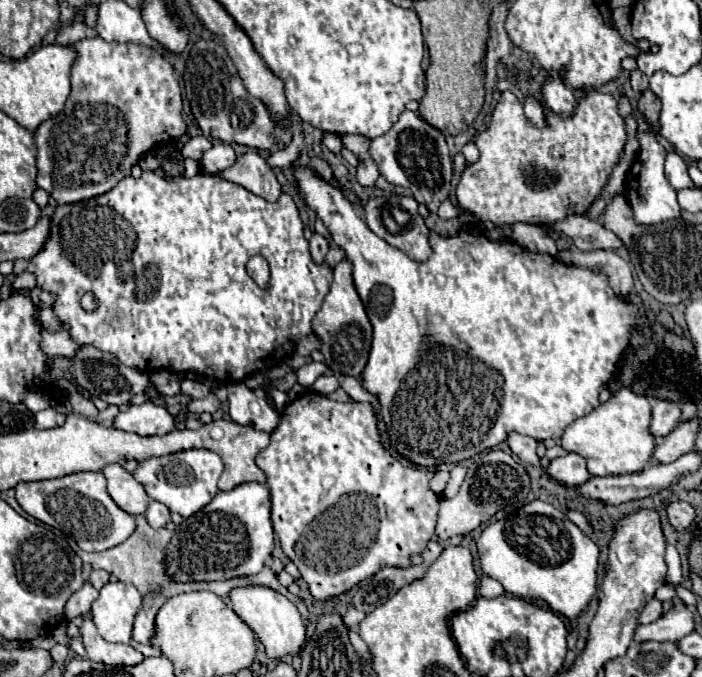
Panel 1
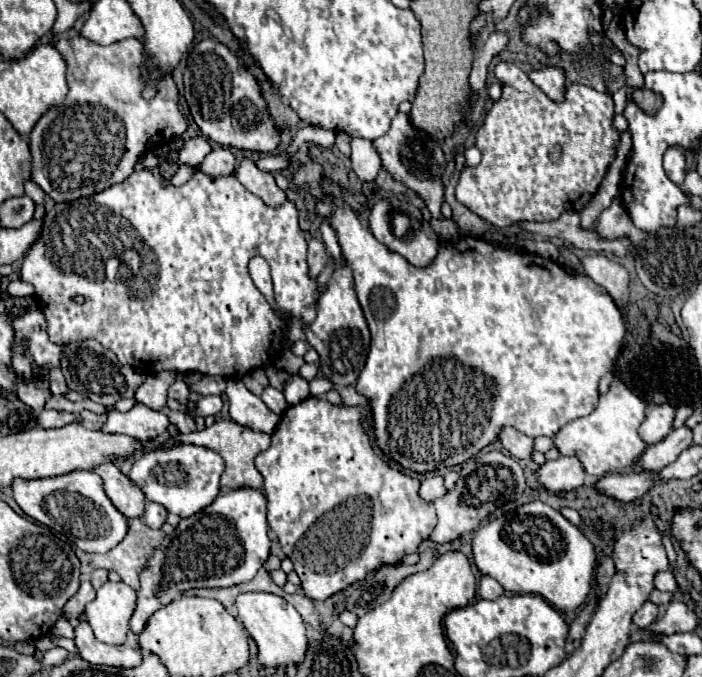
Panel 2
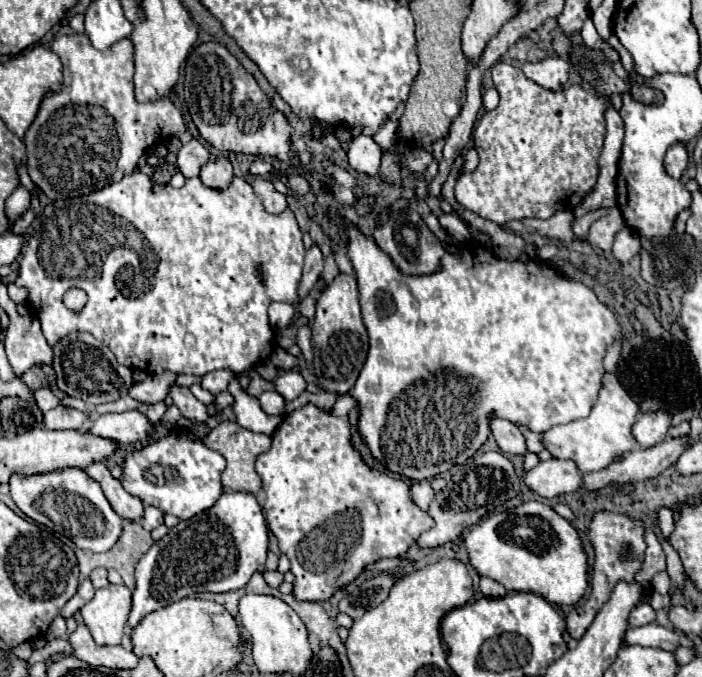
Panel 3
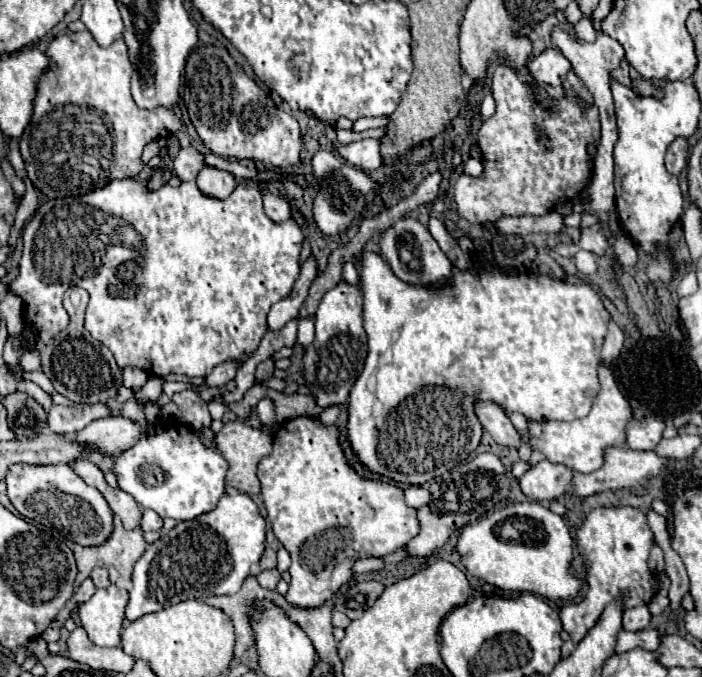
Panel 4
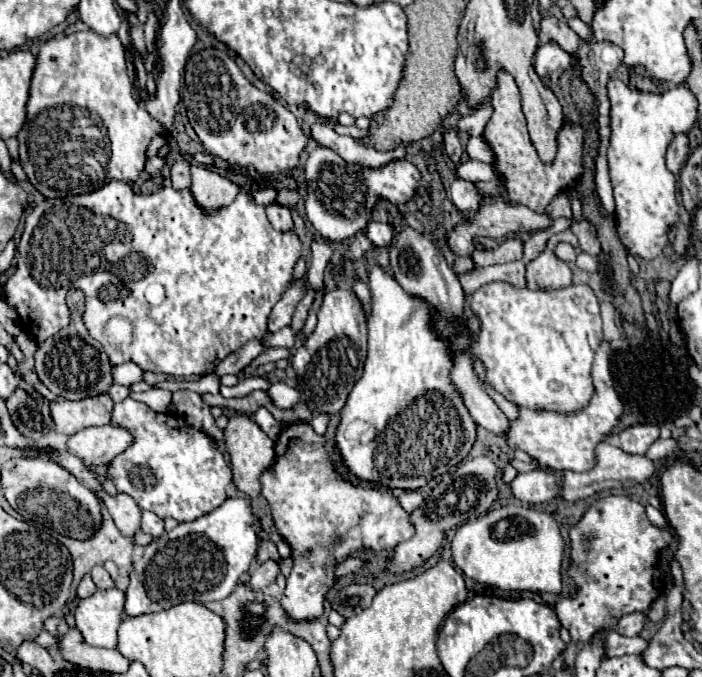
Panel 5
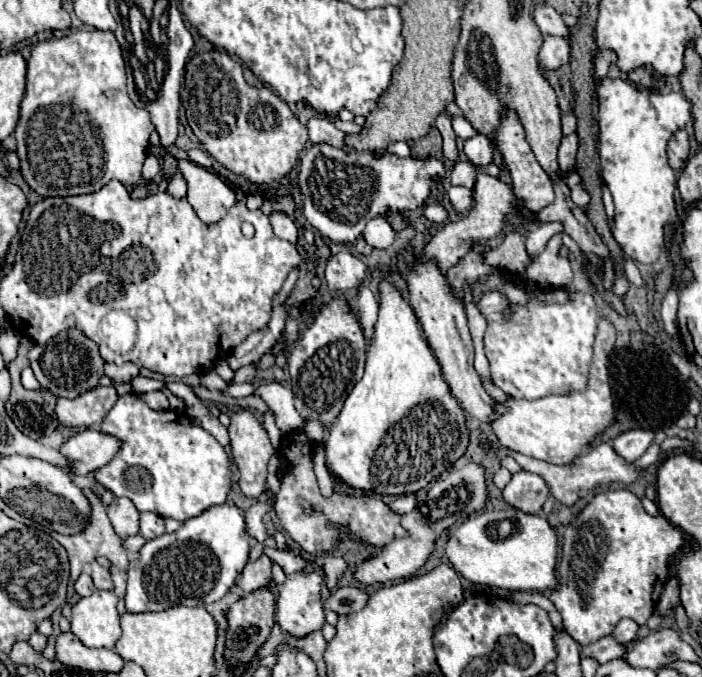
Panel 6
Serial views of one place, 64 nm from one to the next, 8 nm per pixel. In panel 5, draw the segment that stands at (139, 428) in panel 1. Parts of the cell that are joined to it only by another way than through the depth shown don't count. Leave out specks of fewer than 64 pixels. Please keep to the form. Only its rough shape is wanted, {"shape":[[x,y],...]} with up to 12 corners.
{"shape":[[90,426],[68,450],[86,466],[110,464],[132,444],[126,428]]}

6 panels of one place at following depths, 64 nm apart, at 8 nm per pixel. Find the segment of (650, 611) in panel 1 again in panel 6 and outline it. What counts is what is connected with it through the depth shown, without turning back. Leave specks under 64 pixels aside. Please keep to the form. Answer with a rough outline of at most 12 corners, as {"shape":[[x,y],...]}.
{"shape":[[624,618],[614,628],[618,642],[630,642],[636,638],[638,624]]}

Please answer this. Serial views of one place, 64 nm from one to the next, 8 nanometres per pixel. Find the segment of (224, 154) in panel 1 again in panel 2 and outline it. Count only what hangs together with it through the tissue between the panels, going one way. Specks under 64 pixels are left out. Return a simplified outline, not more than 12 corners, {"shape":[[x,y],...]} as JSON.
{"shape":[[214,146],[200,164],[208,176],[230,176],[236,158],[228,148]]}

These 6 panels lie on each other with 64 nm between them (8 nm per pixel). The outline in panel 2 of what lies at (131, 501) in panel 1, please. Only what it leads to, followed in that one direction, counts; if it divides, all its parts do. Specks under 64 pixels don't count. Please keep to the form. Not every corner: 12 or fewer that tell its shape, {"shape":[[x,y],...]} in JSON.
{"shape":[[114,462],[94,472],[112,504],[128,518],[144,516],[144,494]]}

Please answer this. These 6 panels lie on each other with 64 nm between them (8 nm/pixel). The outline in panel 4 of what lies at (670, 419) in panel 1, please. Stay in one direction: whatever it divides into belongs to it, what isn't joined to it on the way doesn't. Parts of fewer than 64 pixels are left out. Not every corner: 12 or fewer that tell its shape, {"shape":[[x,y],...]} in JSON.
{"shape":[[658,416],[632,420],[626,444],[632,450],[654,450],[662,440]]}

